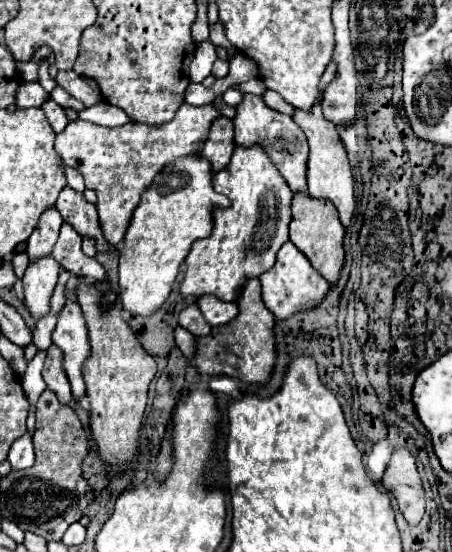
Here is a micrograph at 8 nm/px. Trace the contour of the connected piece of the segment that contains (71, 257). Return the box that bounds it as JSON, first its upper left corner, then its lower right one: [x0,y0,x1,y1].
[52,223,106,281]

